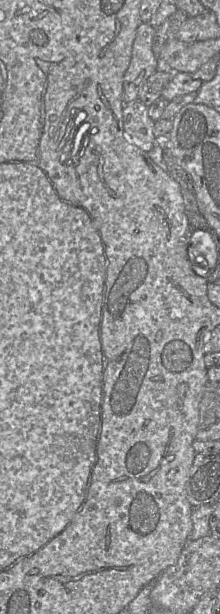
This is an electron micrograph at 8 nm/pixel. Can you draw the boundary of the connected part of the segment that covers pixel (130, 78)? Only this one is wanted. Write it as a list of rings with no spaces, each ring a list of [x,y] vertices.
[[[140,23],[133,43],[130,64],[123,77],[124,107],[128,102],[138,100],[139,93],[147,81],[162,65],[153,53],[156,28],[150,23]]]

